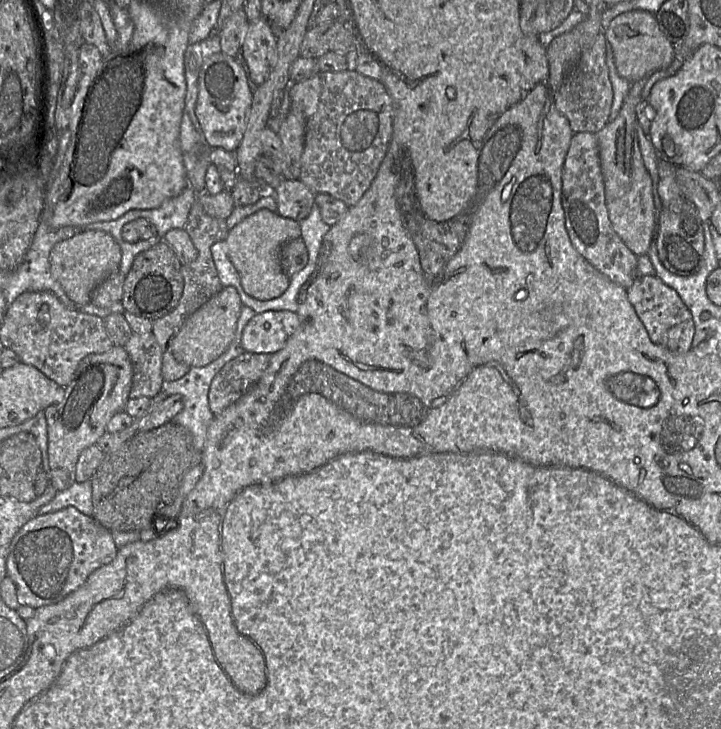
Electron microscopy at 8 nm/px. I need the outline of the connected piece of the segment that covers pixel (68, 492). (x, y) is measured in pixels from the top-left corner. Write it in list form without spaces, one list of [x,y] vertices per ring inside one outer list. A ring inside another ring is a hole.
[[[87,480],[83,483],[73,483],[68,489],[58,492],[46,505],[42,506],[38,514],[53,513],[67,507],[75,507],[82,514],[92,517],[92,483]]]

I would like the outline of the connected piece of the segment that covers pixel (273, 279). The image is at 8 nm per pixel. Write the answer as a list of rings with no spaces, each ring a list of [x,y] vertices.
[[[262,208],[244,218],[229,230],[226,238],[227,255],[238,271],[241,285],[251,297],[266,301],[281,296],[288,288],[290,279],[282,270],[280,252],[282,246],[301,237],[300,222]]]

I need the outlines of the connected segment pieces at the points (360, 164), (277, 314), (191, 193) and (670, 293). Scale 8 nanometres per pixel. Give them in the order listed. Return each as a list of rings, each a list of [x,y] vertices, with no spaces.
[[[356,70],[319,72],[306,80],[291,83],[288,90],[292,108],[301,108],[306,120],[299,180],[315,193],[328,193],[349,207],[353,206],[370,187],[389,148],[394,118],[392,98],[379,80]]]
[[[289,310],[256,313],[243,329],[241,346],[244,352],[272,355],[285,345],[299,325],[298,314]]]
[[[188,185],[180,195],[164,201],[159,208],[139,212],[139,217],[151,222],[156,227],[158,236],[164,239],[169,230],[185,227],[196,199],[196,192]]]
[[[656,275],[637,276],[626,289],[627,297],[644,325],[650,340],[675,353],[686,353],[692,348],[695,326],[691,312],[677,292]]]

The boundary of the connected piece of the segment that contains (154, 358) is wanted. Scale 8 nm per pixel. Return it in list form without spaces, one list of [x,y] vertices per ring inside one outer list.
[[[152,333],[132,334],[123,346],[133,367],[129,398],[155,397],[163,385],[162,350]]]

